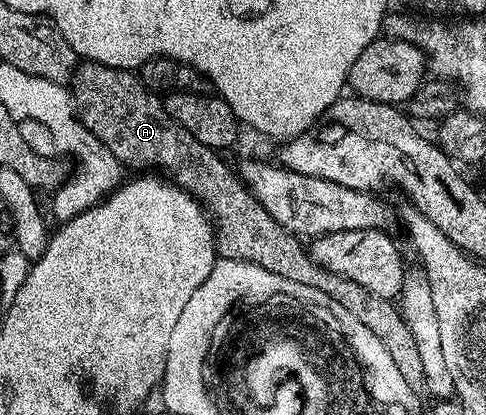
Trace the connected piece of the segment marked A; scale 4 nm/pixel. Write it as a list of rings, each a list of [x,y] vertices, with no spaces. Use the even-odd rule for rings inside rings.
[[[98,60],[84,61],[73,75],[73,101],[75,114],[81,120],[81,124],[85,124],[85,128],[89,128],[89,132],[93,132],[93,136],[97,136],[97,140],[101,140],[101,144],[105,144],[105,148],[109,148],[109,152],[113,152],[113,156],[117,156],[117,160],[123,163],[124,167],[131,169],[132,166],[135,169],[132,171],[135,172],[158,172],[174,186],[180,186],[206,210],[215,232],[215,252],[219,258],[252,262],[265,268],[266,272],[275,273],[278,278],[303,282],[309,288],[319,286],[320,290],[332,296],[332,303],[336,307],[347,307],[347,310],[350,310],[347,317],[353,323],[357,326],[368,325],[375,330],[378,345],[385,347],[395,367],[415,394],[419,396],[426,391],[427,381],[421,352],[418,351],[412,330],[409,329],[396,303],[376,296],[374,292],[369,292],[369,288],[361,288],[361,284],[356,284],[354,280],[349,280],[346,276],[337,276],[337,272],[329,272],[327,268],[321,268],[312,260],[304,243],[296,235],[281,228],[281,224],[277,224],[277,220],[273,220],[273,216],[265,212],[263,205],[257,201],[240,177],[236,173],[234,175],[230,168],[219,159],[222,158],[220,151],[210,150],[205,144],[201,144],[201,140],[197,140],[197,136],[189,136],[185,128],[181,128],[171,119],[169,112],[165,112],[163,107],[163,98],[149,88],[145,88],[138,73],[127,68],[103,66]]]

